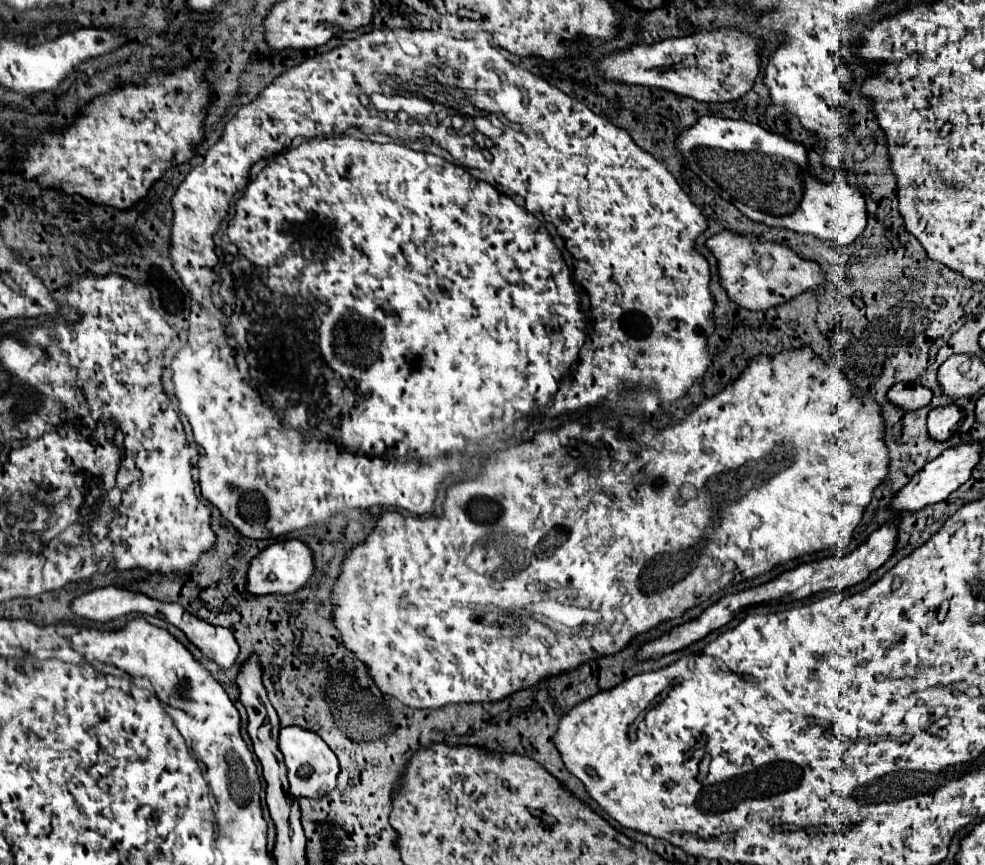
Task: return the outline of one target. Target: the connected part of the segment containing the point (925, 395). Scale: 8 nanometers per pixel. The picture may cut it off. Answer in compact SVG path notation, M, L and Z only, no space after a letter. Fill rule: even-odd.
M895 384L891 390L889 390L889 400L897 406L901 406L903 410L919 410L923 406L927 406L933 398L933 392L929 396L929 388L921 386L921 384Z

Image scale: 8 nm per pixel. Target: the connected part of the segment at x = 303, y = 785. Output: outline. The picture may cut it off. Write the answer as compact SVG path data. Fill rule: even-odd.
M285 726L279 730L279 750L281 750L281 754L285 758L285 766L289 770L289 784L291 784L293 796L319 798L325 792L331 792L335 788L335 780L339 774L339 762L321 736L317 736L311 730L305 730L301 726Z

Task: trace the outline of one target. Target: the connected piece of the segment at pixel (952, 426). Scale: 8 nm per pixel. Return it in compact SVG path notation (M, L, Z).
M947 404L947 406L933 408L929 412L929 418L927 418L931 438L933 440L951 438L959 430L959 426L963 424L963 418L965 418L965 414L957 404Z

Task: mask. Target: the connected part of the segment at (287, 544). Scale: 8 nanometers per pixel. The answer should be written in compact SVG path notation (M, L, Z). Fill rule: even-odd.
M279 540L269 544L265 550L261 550L247 568L247 584L245 590L251 596L265 596L265 594L291 594L295 590L301 590L303 584L313 574L313 556L311 550L299 542L299 540Z

